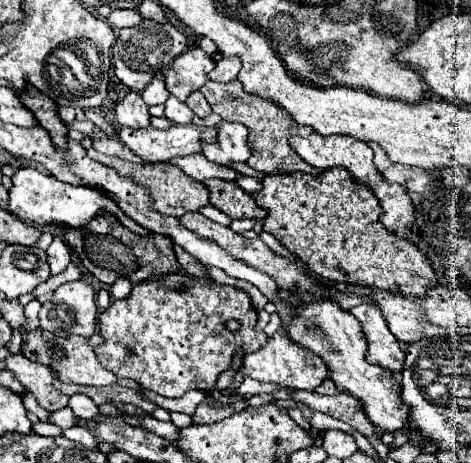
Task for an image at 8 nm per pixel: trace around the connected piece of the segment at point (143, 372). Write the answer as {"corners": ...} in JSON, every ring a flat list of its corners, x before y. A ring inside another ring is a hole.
{"corners":[[188,274,150,278,150,282,140,282,132,288,130,298,114,300,98,320,100,334,104,338,102,346,98,346,96,356,100,364,110,370,116,378,132,378,144,390,152,390,166,398,180,398,188,390,200,390,210,394,216,388,218,376,230,370,232,356,242,350,250,354,268,342,264,332,256,332,258,314,250,302,250,296,232,286,212,284,208,286,200,278,192,278],[228,322,240,322,238,330,228,330]]}

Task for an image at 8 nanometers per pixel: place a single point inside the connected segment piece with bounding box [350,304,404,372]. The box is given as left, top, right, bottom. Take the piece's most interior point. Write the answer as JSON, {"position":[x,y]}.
{"position":[383,349]}

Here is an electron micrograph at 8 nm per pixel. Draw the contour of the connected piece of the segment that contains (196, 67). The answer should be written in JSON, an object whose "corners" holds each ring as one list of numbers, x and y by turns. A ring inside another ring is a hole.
{"corners":[[200,48,180,54,164,72,166,88,178,100,186,100,190,92,200,90,208,82,208,72,214,68,214,60]]}

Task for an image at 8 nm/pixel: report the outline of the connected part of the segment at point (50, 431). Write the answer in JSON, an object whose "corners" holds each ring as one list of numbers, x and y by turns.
{"corners":[[36,422,32,426,32,432,40,432,42,436,60,436,62,434,62,430,56,424,50,424,50,422]]}

